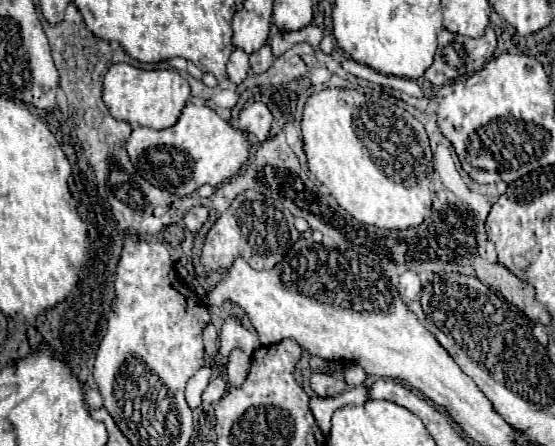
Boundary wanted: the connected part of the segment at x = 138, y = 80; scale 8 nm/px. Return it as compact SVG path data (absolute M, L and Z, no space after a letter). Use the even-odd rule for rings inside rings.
M116 63L104 75L102 99L114 119L128 121L132 127L166 129L172 127L190 99L190 85L174 69L138 69L128 63Z

